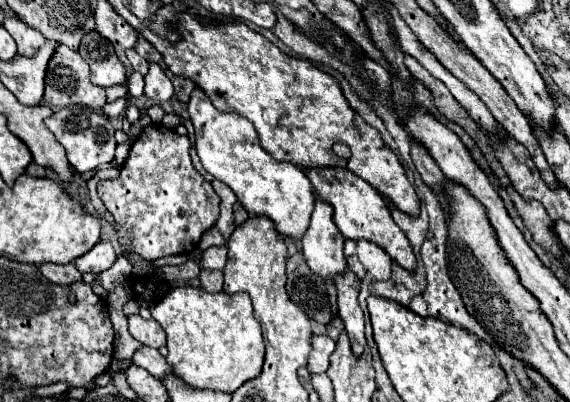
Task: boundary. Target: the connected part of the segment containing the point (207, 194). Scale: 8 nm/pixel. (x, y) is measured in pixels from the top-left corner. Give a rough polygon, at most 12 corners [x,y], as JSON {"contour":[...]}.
{"contour":[[148,124],[96,190],[122,254],[192,252],[220,216],[188,136]]}

